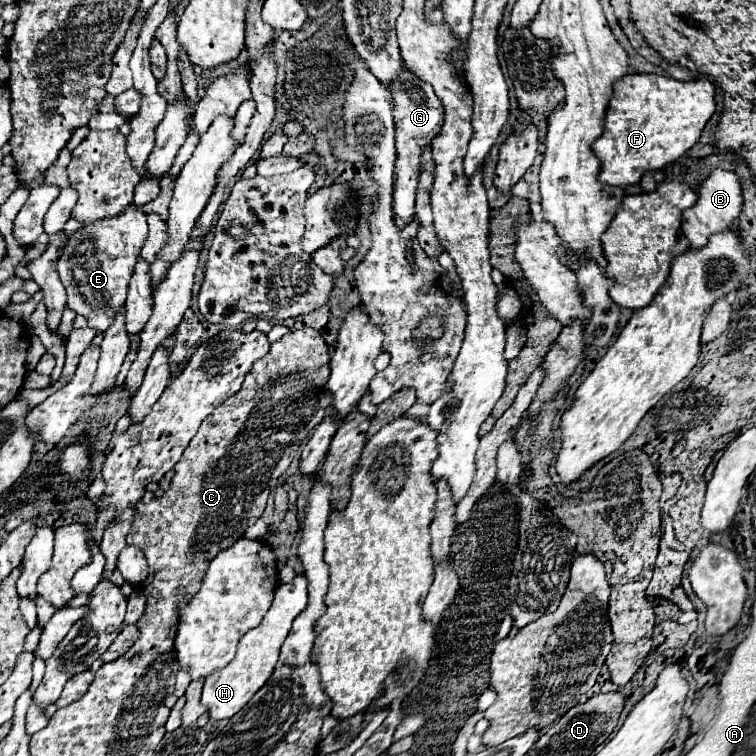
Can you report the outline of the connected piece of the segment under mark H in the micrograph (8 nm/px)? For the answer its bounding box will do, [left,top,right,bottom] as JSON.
[202,574,308,720]

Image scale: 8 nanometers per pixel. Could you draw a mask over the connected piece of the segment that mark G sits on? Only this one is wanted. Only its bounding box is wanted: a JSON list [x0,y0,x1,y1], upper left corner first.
[390,70,444,230]

